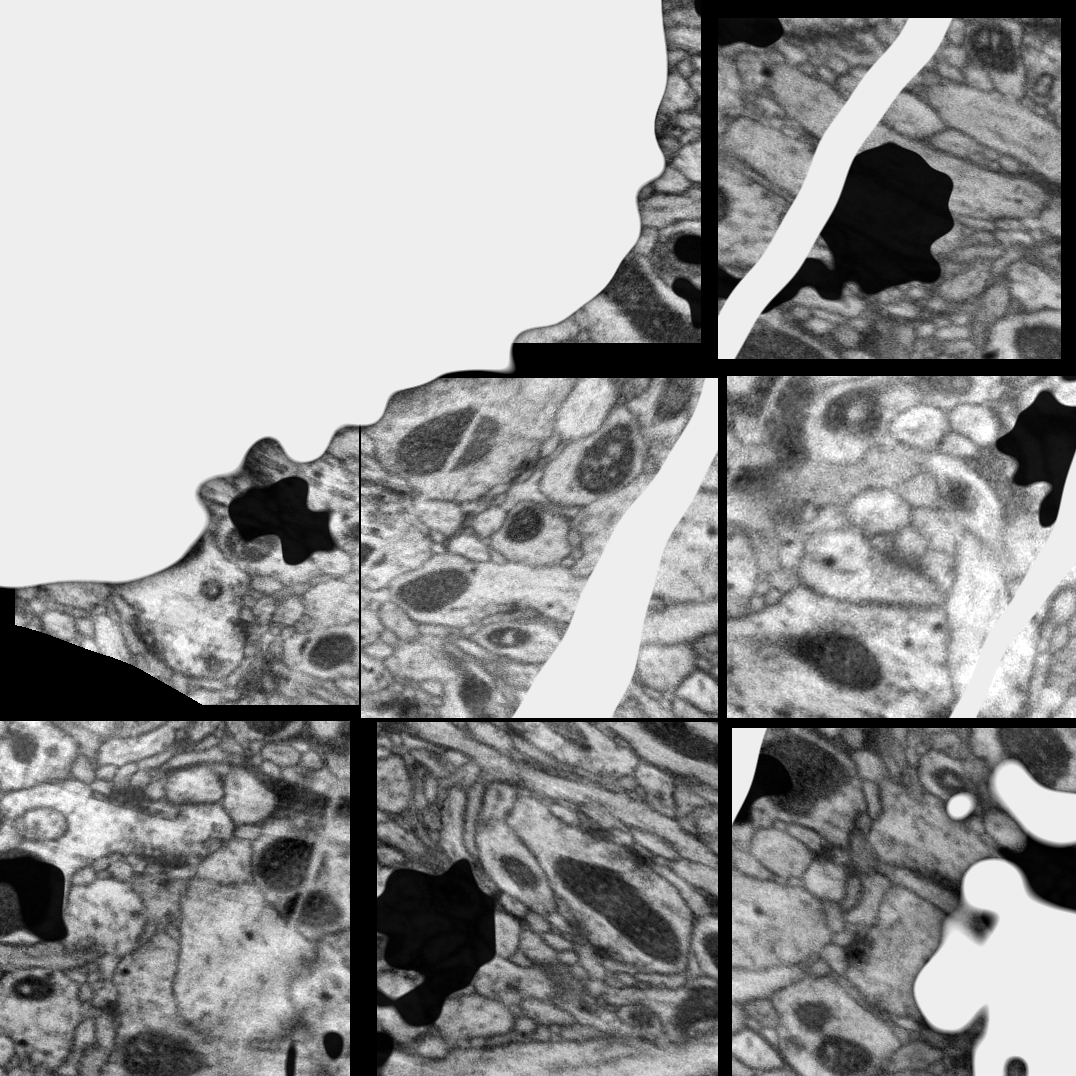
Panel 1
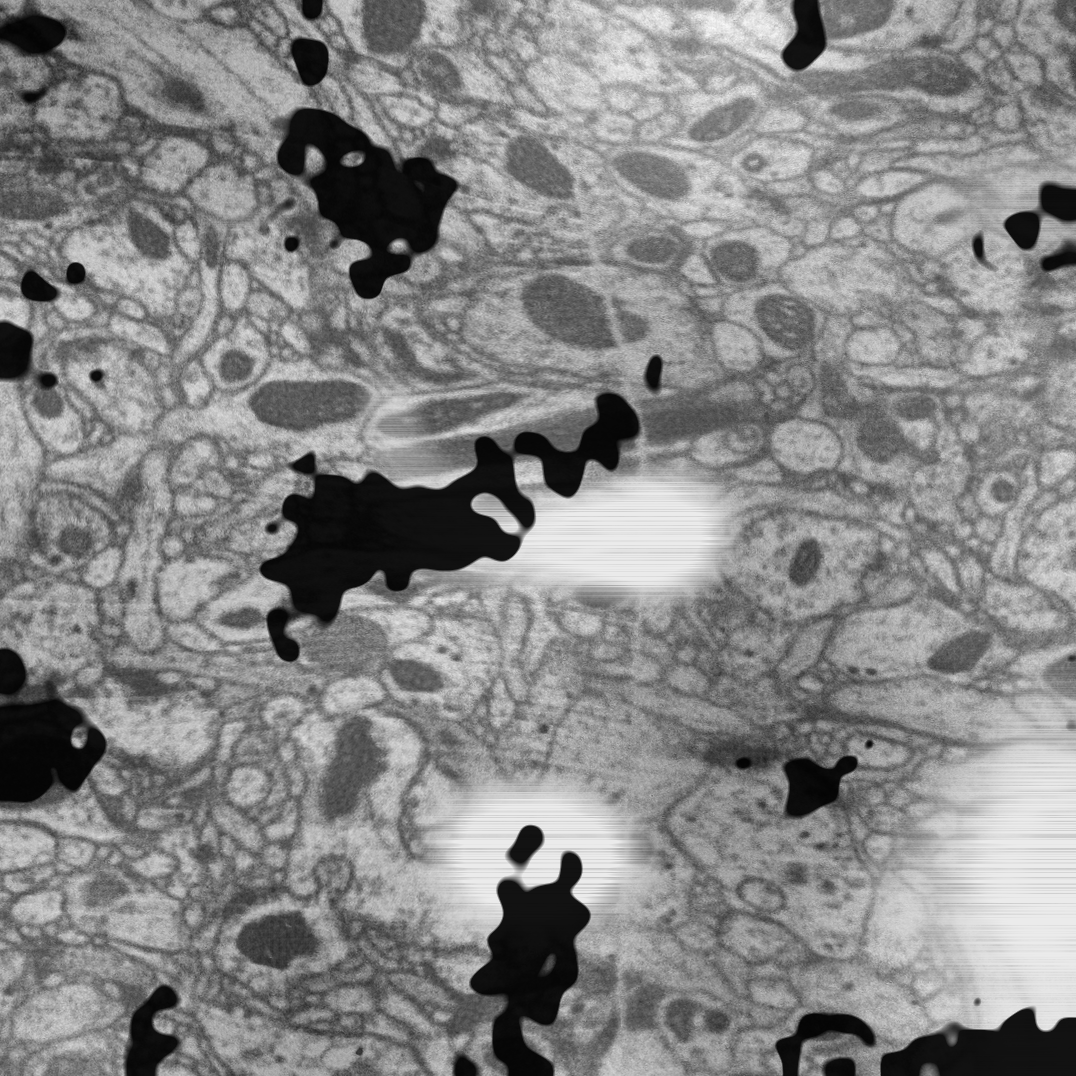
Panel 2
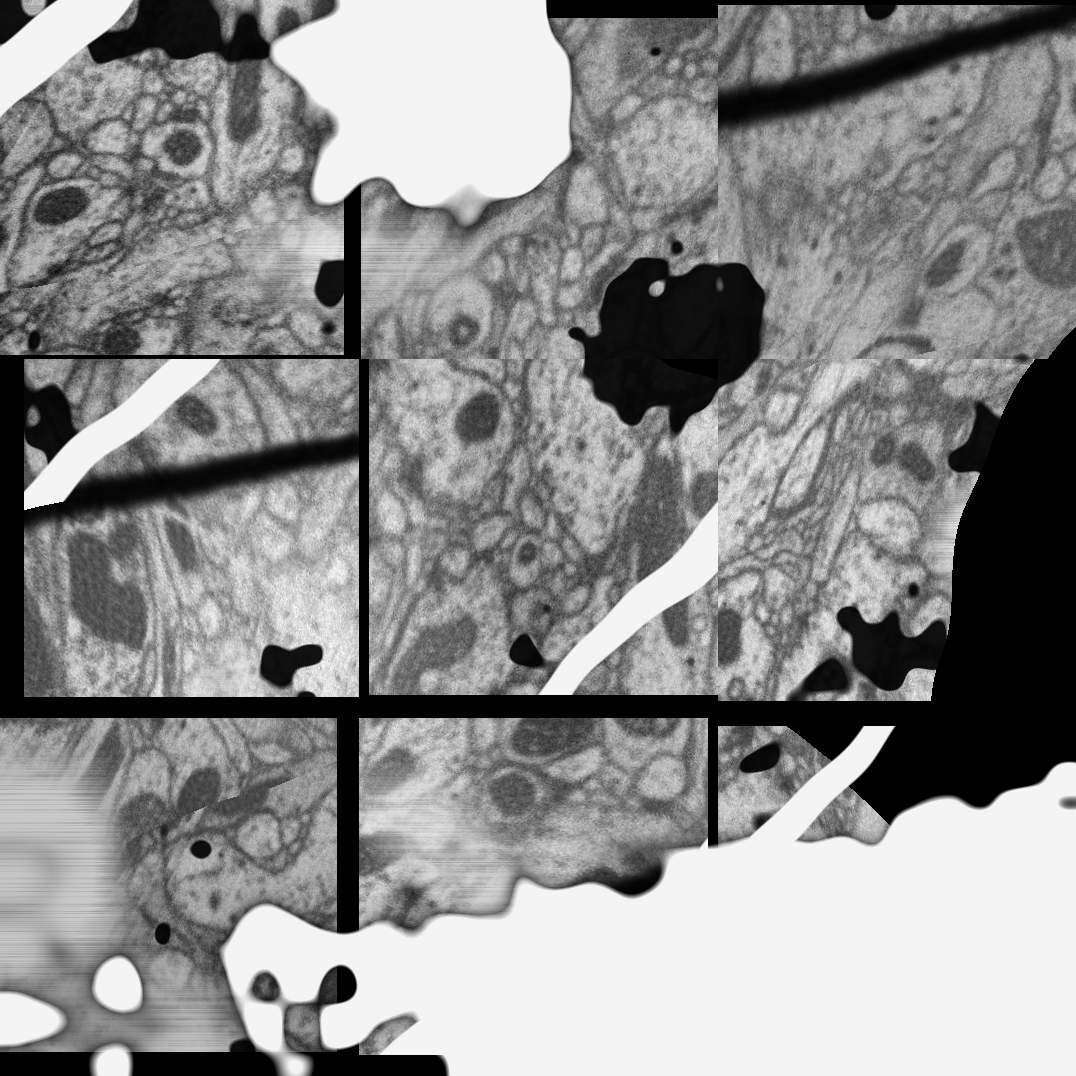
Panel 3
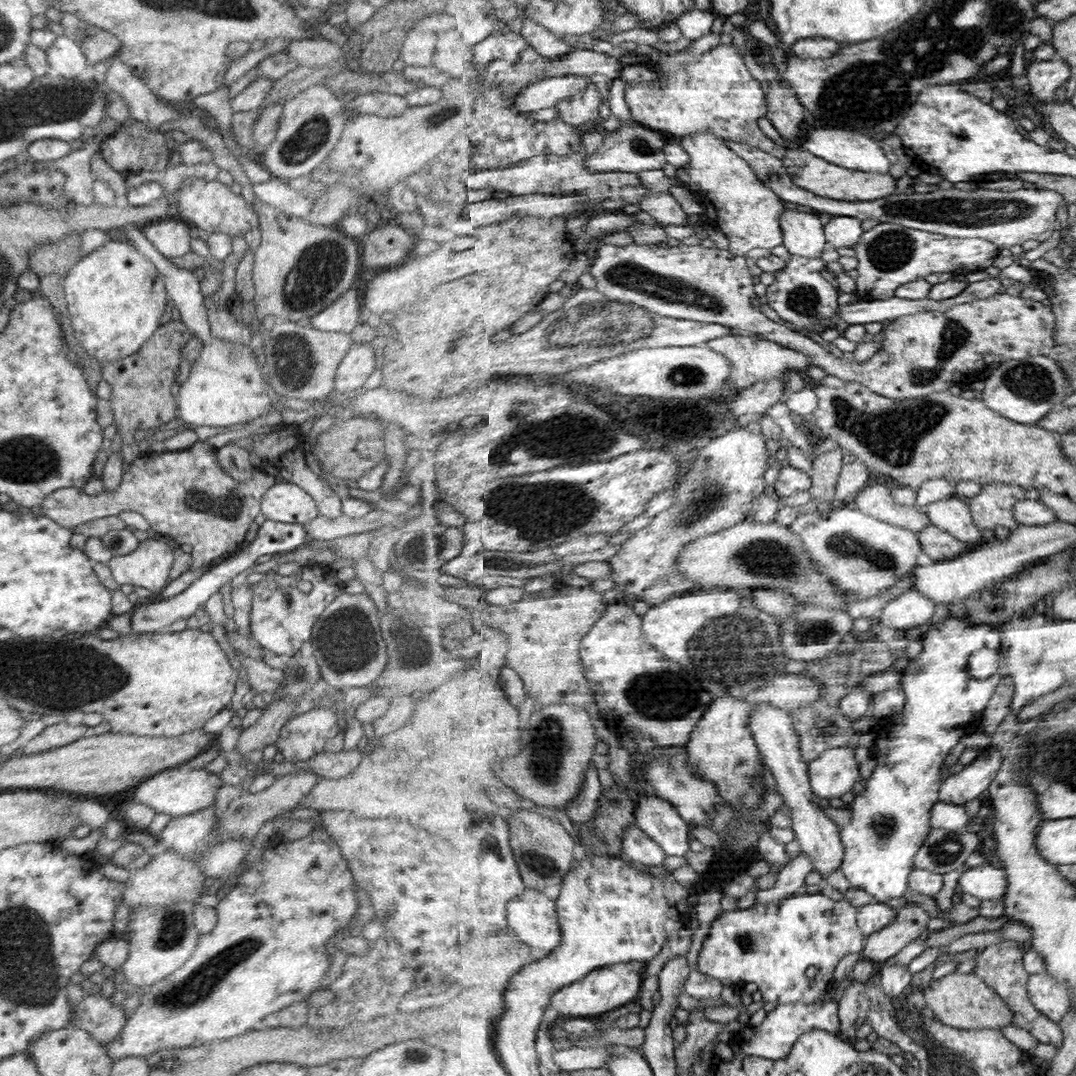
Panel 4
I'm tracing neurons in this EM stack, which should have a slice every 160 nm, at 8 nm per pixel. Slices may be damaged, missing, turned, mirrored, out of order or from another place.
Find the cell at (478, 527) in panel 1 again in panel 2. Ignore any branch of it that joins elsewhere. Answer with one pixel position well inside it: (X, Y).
(696, 271)

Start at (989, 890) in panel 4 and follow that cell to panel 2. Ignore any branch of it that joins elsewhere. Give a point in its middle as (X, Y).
(38, 908)

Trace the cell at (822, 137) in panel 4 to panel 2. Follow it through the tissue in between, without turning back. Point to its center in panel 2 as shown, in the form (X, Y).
(166, 171)

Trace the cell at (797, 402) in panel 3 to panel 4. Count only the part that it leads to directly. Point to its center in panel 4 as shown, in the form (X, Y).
(535, 920)

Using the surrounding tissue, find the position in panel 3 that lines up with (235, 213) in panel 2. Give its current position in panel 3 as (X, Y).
(54, 126)

